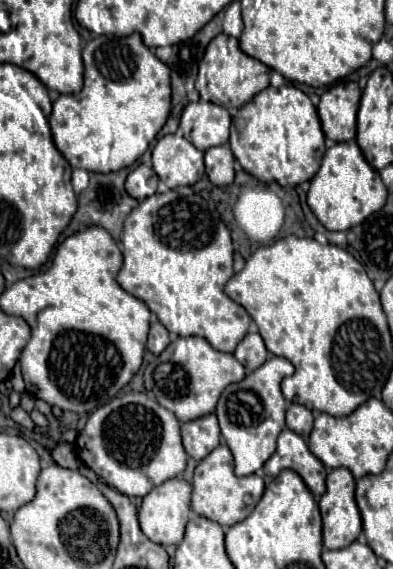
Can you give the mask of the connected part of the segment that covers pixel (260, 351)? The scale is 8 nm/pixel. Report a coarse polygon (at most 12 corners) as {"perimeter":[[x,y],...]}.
{"perimeter":[[247,334],[233,356],[253,372],[267,360],[259,334]]}

